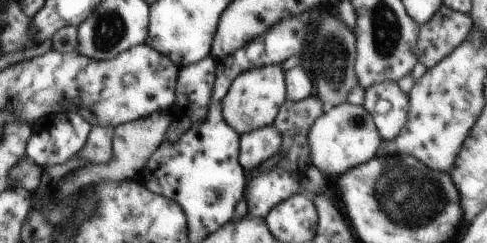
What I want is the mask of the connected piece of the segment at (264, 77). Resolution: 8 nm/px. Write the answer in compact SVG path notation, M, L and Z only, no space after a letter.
M280 65L242 73L233 79L233 83L221 101L221 113L225 123L229 127L233 127L233 131L239 135L251 133L251 131L267 127L267 125L275 125L274 121L281 111L281 105L287 100L286 91L284 71Z

